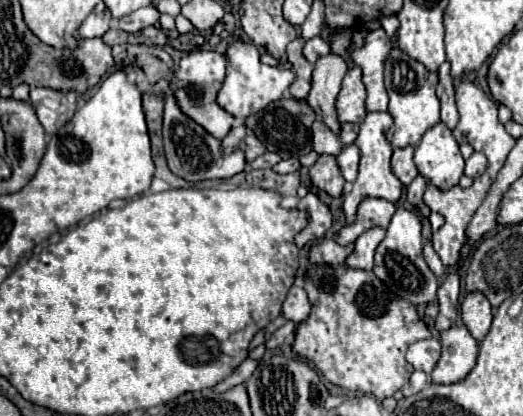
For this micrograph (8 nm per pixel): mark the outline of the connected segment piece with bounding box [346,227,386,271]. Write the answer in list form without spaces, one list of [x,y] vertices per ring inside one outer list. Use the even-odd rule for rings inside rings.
[[[374,227],[374,229],[368,229],[366,233],[362,233],[356,241],[354,253],[350,253],[350,257],[346,257],[346,265],[354,267],[354,269],[370,271],[374,265],[374,251],[376,251],[378,243],[384,239],[384,235],[386,235],[386,229],[382,229],[382,227]]]

